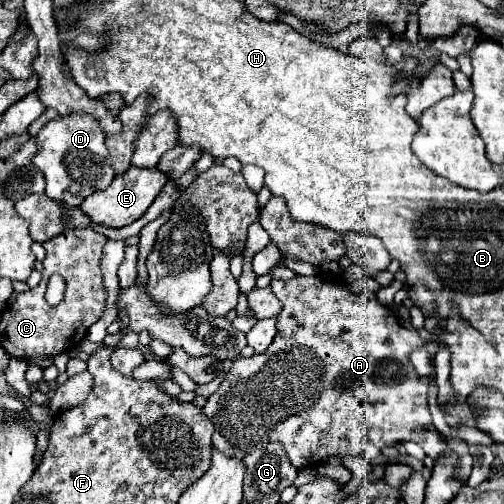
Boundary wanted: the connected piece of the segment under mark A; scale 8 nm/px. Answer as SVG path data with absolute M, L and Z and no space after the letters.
M296 275L294 279L290 281L280 281L280 279L274 279L272 281L272 291L274 295L280 299L282 303L282 313L278 315L278 333L272 341L272 345L266 349L266 353L262 355L252 355L252 357L240 357L232 363L232 369L228 371L228 375L224 377L224 381L220 383L220 387L216 389L214 395L208 397L206 405L202 407L204 415L214 423L214 437L212 437L212 447L218 449L220 453L224 455L230 455L234 459L244 459L250 451L270 443L270 441L278 441L282 443L286 455L288 455L288 461L296 467L296 469L302 469L302 467L308 467L310 463L322 464L326 457L334 457L334 455L361 455L361 443L372 443L376 445L378 449L382 447L388 447L388 445L396 445L396 443L402 443L402 441L414 441L418 443L428 457L432 457L434 461L444 453L444 439L434 433L434 427L432 427L432 419L430 419L430 409L428 409L428 401L426 401L426 395L428 395L428 377L418 377L414 367L410 365L408 361L408 355L418 349L422 345L422 339L418 337L418 333L412 329L406 329L400 325L400 321L396 319L396 315L380 305L376 301L376 293L374 291L362 291L362 293L352 293L344 283L336 283L336 281L330 281L330 279L322 279L320 275L312 275L312 277L300 277Z

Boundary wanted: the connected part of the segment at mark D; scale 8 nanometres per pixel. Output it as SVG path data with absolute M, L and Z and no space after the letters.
M58 115L40 129L36 135L36 145L38 153L32 157L32 163L44 173L44 193L54 201L64 201L70 207L82 205L90 193L104 189L114 179L114 169L104 163L104 133L98 121L90 115Z

